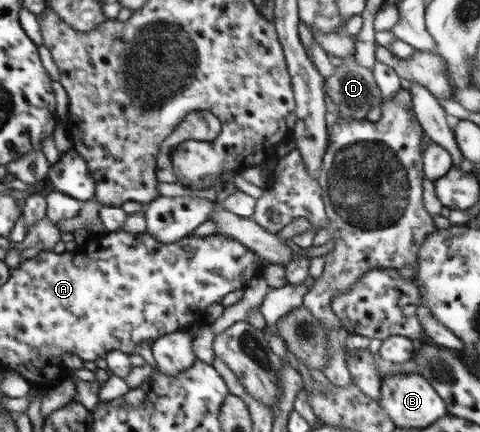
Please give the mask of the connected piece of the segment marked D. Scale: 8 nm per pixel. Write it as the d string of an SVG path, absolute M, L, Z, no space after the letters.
M355 54L342 58L344 63L334 68L332 76L325 77L325 91L338 103L338 113L348 119L366 119L372 107L380 110L383 104L382 92L374 80L372 70L358 64Z

